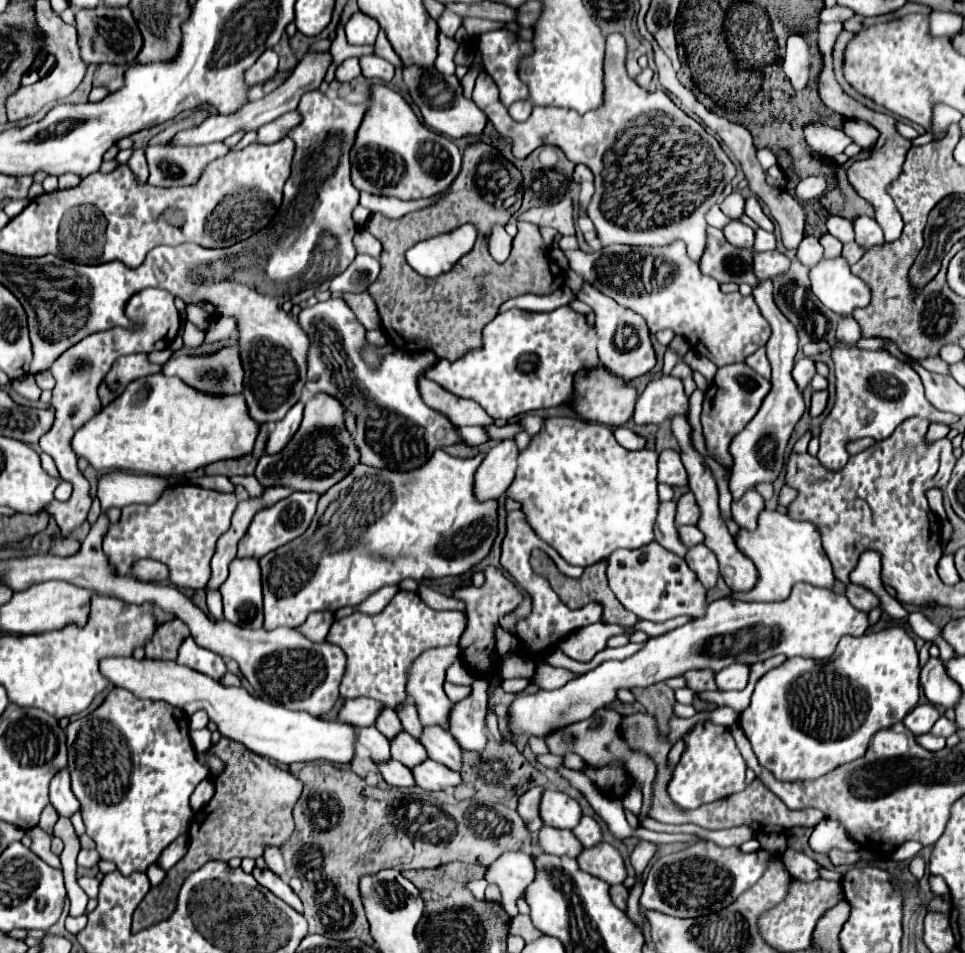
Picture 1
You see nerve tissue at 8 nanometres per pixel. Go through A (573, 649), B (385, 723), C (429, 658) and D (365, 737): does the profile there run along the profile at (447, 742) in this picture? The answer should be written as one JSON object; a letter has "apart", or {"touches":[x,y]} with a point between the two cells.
{"A":"apart","B":"apart","C":{"touches":[436,724]},"D":"apart"}

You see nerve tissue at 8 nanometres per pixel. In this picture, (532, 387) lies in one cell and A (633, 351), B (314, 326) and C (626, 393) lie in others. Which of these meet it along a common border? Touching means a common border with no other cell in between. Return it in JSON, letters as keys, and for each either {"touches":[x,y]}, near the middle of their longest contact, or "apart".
{"A":{"touches":[597,343]},"B":{"touches":[428,368]},"C":{"touches":[575,377]}}

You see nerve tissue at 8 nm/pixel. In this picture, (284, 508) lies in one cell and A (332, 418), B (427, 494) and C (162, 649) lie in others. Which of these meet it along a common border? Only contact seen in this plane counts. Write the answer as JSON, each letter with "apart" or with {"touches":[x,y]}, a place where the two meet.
{"A":{"touches":[307,491]},"B":{"touches":[299,535]},"C":"apart"}

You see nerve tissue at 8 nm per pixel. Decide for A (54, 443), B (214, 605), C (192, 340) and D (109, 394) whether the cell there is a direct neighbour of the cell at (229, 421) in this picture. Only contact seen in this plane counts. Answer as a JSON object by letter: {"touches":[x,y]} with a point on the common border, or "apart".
{"A":{"touches":[78,429]},"B":"apart","C":"apart","D":{"touches":[129,383]}}

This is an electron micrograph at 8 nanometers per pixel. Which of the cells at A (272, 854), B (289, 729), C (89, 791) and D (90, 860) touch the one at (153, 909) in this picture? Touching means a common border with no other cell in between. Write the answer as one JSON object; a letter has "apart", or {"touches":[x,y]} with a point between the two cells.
{"A":{"touches":[266,846]},"B":{"touches":[248,749]},"C":{"touches":[190,823]},"D":"apart"}

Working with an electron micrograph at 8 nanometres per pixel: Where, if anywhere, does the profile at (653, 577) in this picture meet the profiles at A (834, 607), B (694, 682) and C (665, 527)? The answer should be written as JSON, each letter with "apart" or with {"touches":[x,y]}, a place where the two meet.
{"A":{"touches":[704,614]},"B":"apart","C":{"touches":[668,549]}}

